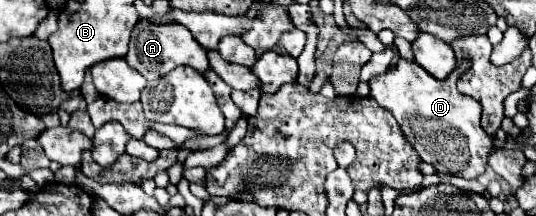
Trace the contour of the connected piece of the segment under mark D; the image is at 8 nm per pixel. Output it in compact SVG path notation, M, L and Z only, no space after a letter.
M401 58L395 70L387 70L383 76L369 80L371 98L391 110L419 158L439 174L453 174L465 180L473 180L485 172L489 152L493 150L493 138L479 124L481 106L473 98L459 94L455 86L460 74L470 68L471 62L466 59L451 73L451 78L439 82L419 64Z

